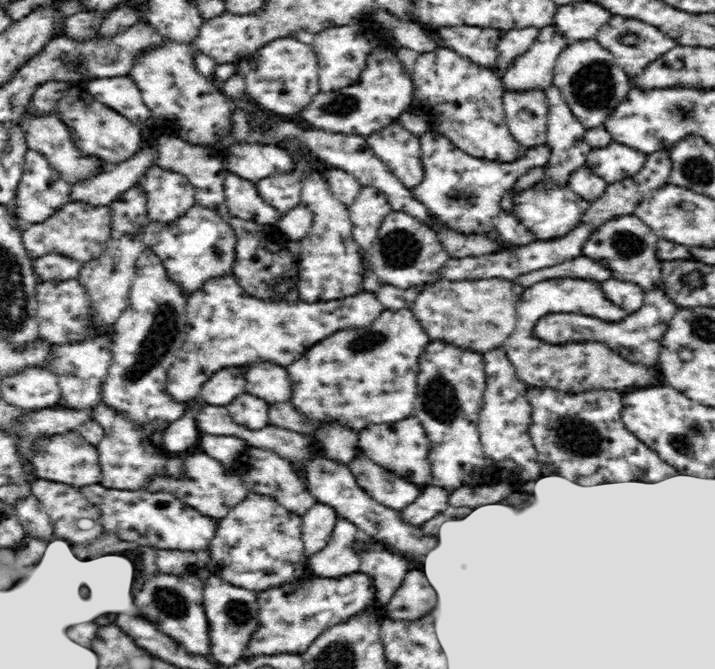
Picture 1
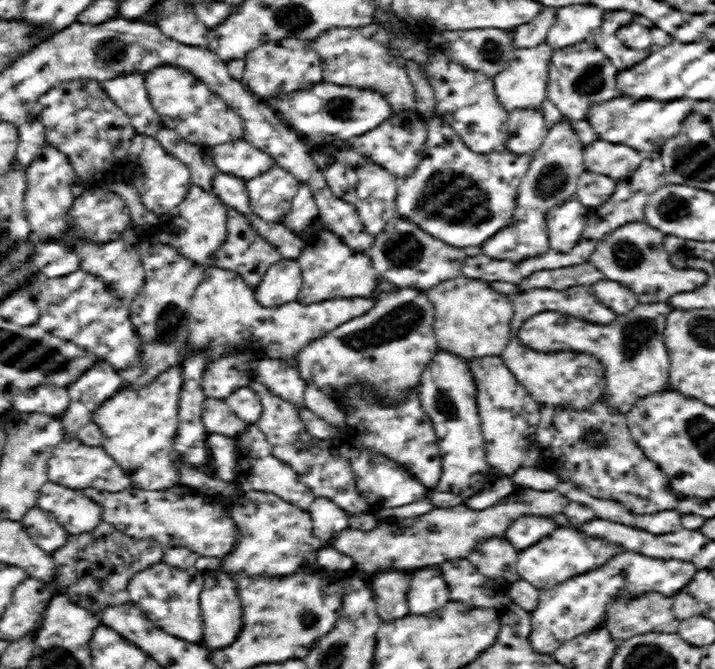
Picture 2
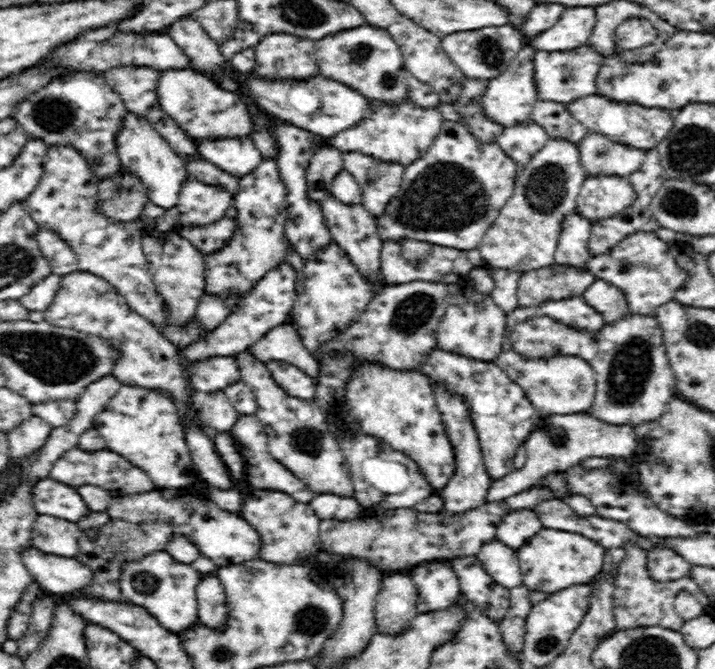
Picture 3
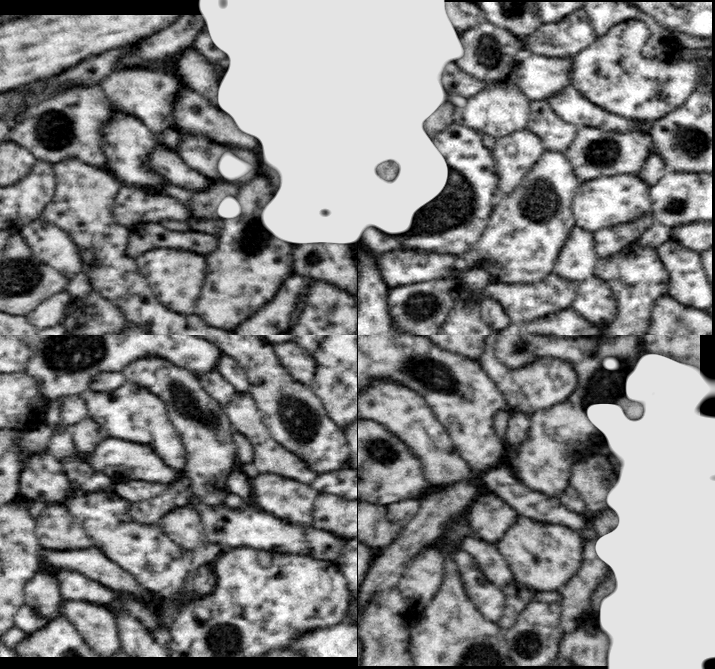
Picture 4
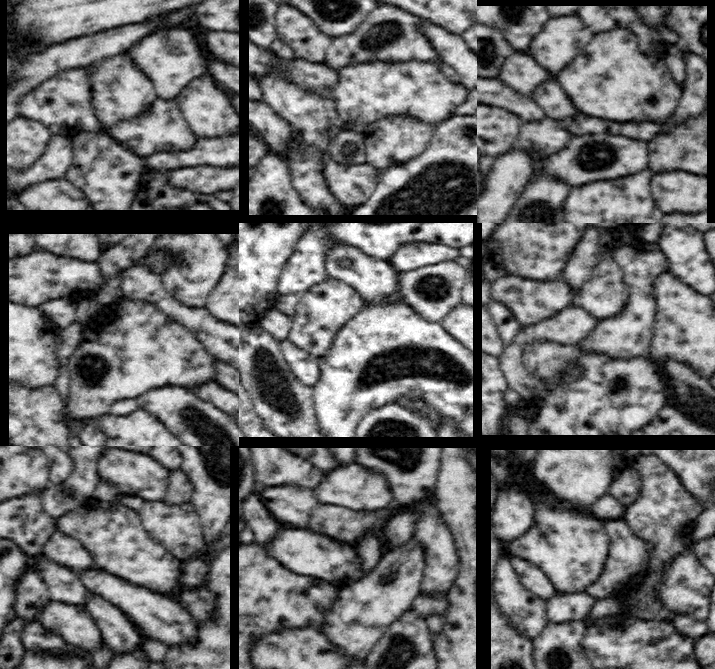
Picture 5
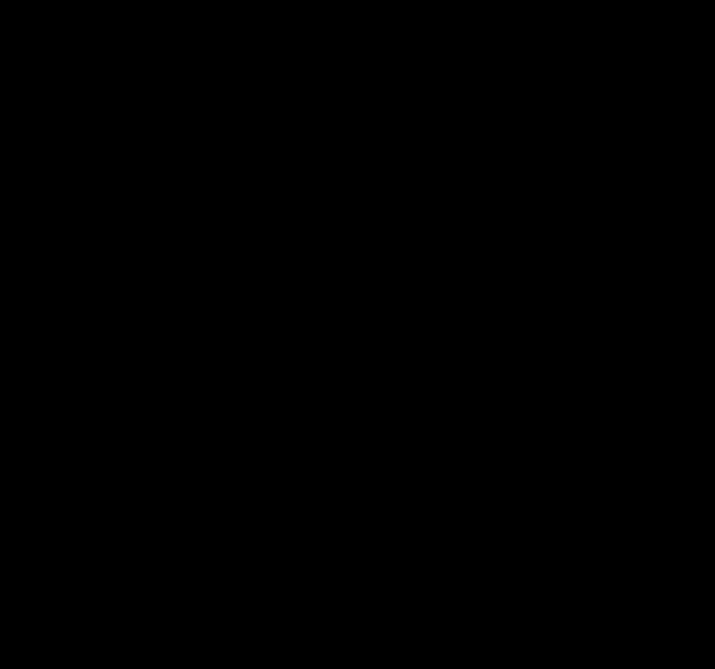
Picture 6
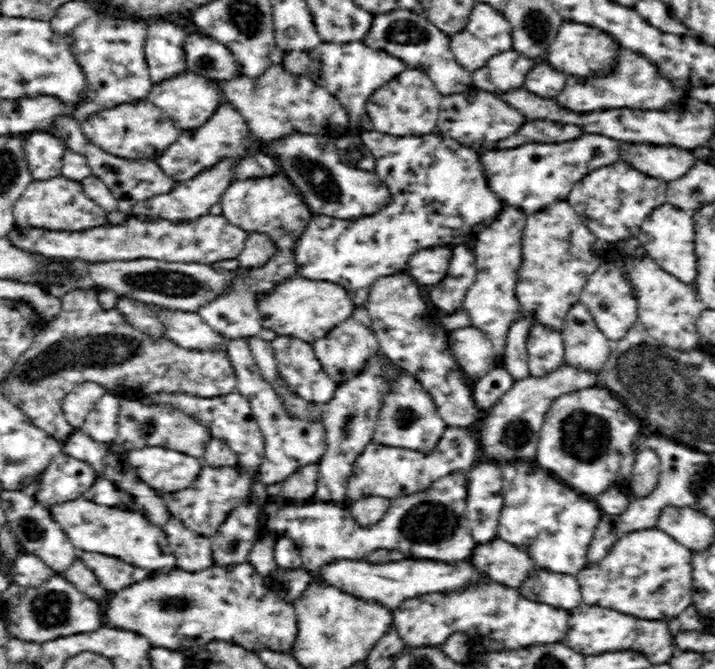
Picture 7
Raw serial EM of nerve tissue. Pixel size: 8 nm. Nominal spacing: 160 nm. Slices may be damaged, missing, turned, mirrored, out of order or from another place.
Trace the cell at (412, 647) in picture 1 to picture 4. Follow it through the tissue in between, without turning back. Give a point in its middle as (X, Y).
(344, 648)

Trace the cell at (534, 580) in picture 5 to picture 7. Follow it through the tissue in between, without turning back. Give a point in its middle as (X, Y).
(562, 591)

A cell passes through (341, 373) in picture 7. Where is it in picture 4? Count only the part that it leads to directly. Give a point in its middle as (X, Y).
(331, 317)

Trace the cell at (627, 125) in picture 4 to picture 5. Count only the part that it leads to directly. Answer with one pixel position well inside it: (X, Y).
(558, 106)

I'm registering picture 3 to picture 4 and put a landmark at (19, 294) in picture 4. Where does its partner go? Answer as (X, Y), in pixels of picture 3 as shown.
(20, 279)

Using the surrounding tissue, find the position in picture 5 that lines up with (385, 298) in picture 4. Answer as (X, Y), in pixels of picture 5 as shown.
(385, 287)

